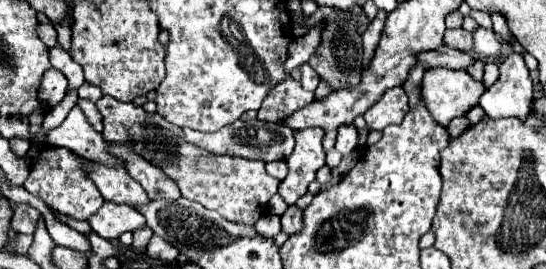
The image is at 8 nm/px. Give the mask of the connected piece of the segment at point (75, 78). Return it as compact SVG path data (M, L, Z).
M60 44L50 48L48 52L50 52L50 64L68 78L68 90L78 90L84 84L82 68L70 58L70 54Z

